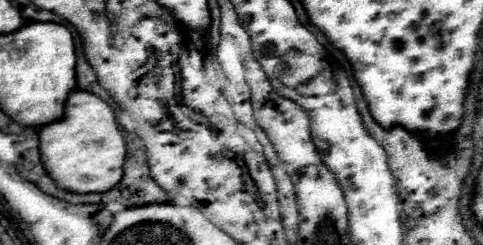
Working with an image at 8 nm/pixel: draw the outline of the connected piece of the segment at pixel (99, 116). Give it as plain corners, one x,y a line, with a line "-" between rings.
72,90
64,106
64,118
44,124
38,132
40,156
46,172
58,188
68,192
108,192
122,180
122,166
126,158
126,142
116,124
114,110
98,96

